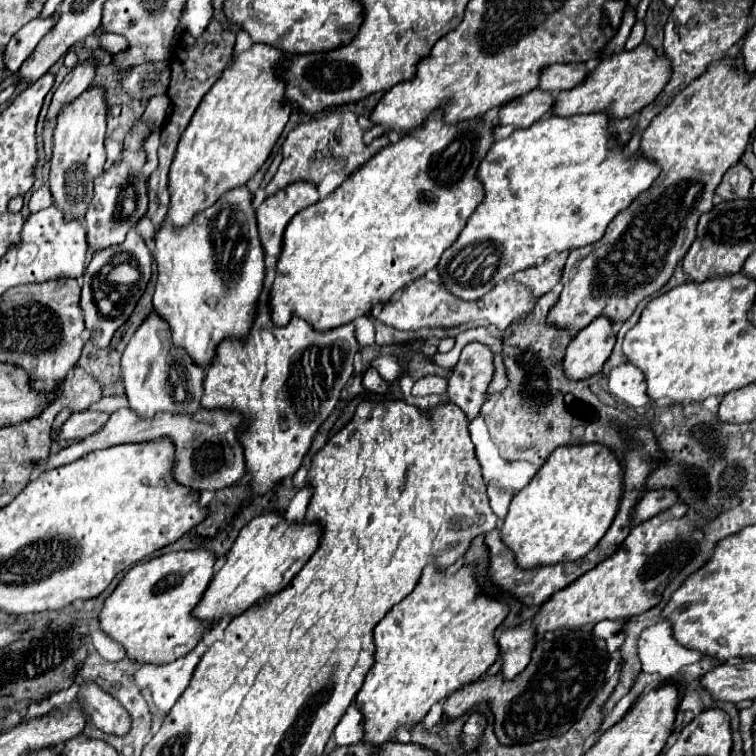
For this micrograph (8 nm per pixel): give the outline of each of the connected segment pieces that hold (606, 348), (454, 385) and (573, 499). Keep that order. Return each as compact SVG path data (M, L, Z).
M596 318L580 330L564 356L564 372L570 380L584 380L598 374L616 344L612 320Z
M470 342L462 348L460 360L448 376L446 402L456 404L462 412L466 412L472 422L482 404L486 402L486 392L494 376L494 360L492 350L480 342Z
M602 444L556 448L510 504L502 526L504 544L514 550L522 568L578 560L610 528L622 496L622 464Z

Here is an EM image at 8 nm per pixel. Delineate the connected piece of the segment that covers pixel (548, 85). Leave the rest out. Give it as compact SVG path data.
M554 64L544 68L540 76L540 88L548 92L564 92L578 86L590 74L586 64Z

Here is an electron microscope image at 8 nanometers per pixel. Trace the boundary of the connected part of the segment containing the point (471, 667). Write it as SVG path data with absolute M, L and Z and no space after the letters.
M436 564L424 568L420 582L384 620L374 628L374 666L366 674L364 686L360 688L356 702L364 714L364 742L382 744L394 740L394 732L404 726L412 728L428 714L428 710L454 694L458 688L476 682L486 674L486 670L498 658L498 644L494 638L496 628L504 622L510 608L508 604L484 594L474 576L476 564L468 564L448 574L446 570L438 570Z

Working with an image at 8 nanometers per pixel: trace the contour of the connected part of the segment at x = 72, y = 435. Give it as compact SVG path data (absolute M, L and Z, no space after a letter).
M98 410L72 414L62 426L60 438L62 440L84 440L86 436L96 434L108 422L108 418L110 418L110 412L98 412Z

